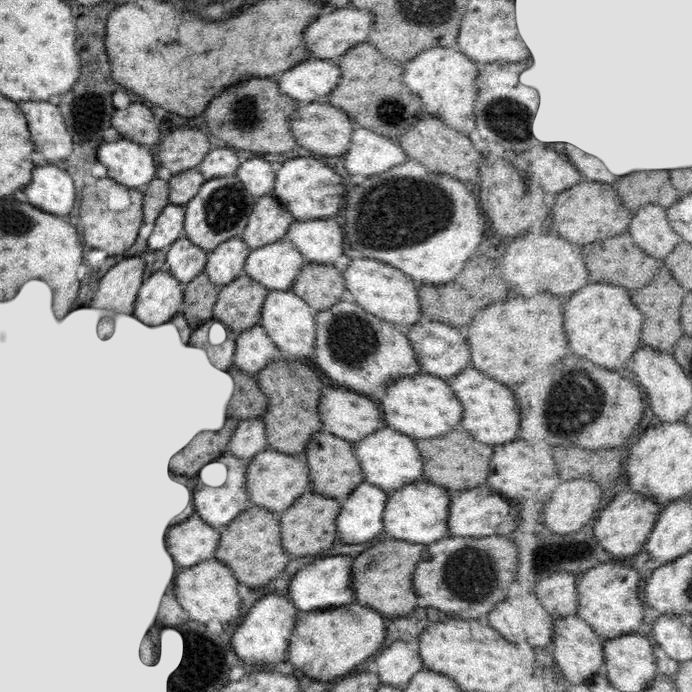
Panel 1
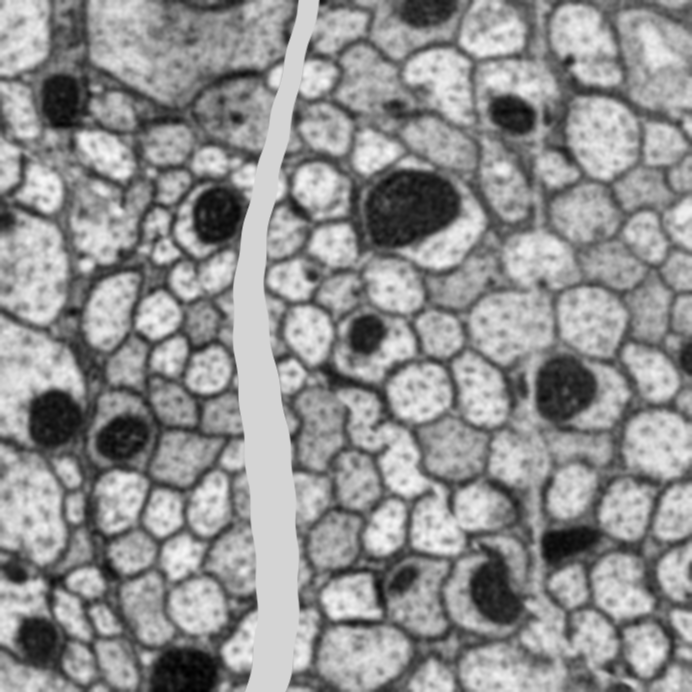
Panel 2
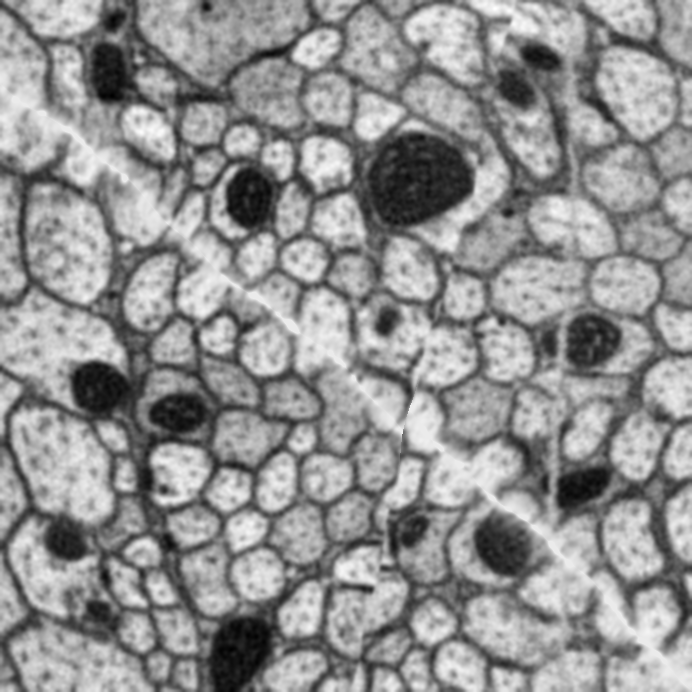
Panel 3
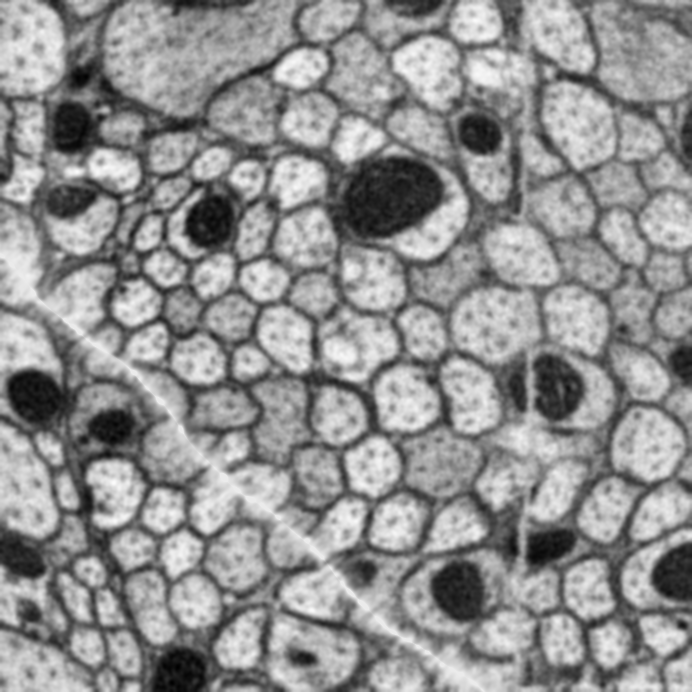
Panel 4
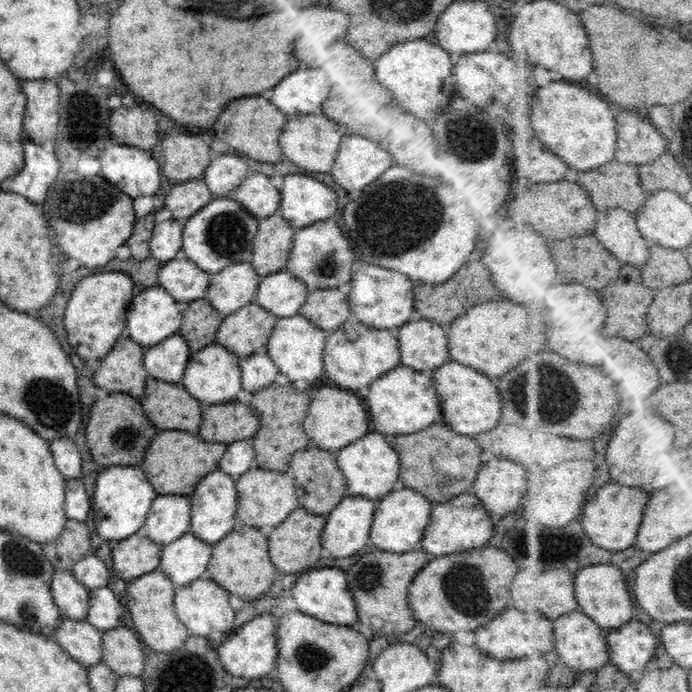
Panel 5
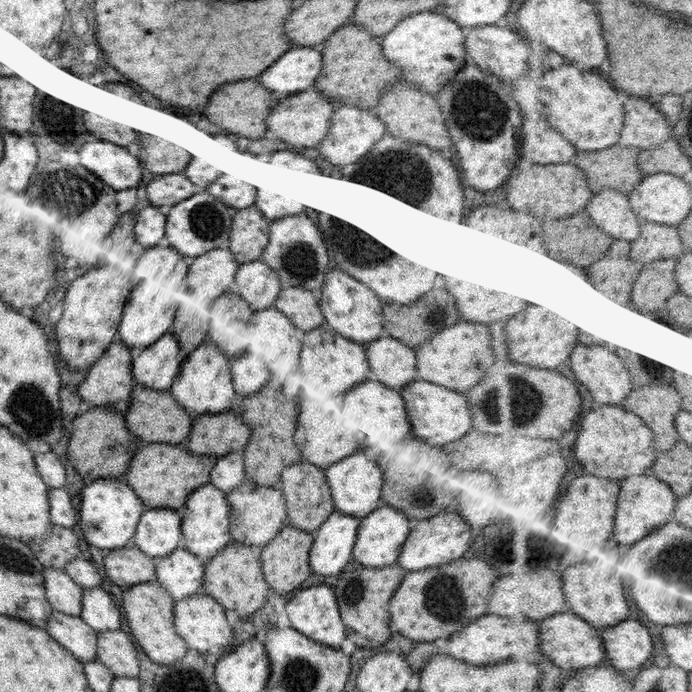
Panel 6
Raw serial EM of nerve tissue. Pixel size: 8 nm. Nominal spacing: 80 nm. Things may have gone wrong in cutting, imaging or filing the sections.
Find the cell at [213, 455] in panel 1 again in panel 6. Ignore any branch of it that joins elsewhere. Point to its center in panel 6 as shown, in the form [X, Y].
[161, 477]

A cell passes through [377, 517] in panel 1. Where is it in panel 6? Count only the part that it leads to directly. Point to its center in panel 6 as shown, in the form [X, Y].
[333, 544]

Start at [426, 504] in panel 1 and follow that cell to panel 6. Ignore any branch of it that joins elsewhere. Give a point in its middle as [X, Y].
[379, 536]

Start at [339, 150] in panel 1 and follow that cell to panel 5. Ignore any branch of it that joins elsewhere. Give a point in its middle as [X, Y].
[310, 143]

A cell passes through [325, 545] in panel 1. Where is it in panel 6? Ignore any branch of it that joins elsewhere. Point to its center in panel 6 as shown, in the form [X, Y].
[284, 563]

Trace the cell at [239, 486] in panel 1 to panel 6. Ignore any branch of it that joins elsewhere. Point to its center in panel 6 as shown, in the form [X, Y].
[204, 522]

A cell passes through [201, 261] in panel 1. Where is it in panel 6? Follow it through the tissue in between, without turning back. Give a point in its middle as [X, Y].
[162, 268]

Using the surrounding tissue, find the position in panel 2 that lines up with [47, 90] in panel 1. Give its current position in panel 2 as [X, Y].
[23, 71]

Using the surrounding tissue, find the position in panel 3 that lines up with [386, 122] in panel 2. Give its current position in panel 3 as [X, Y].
[391, 84]

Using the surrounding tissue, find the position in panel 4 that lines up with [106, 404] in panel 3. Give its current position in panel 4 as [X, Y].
[47, 419]

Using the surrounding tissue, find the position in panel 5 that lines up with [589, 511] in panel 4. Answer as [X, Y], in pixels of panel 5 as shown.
[600, 519]

